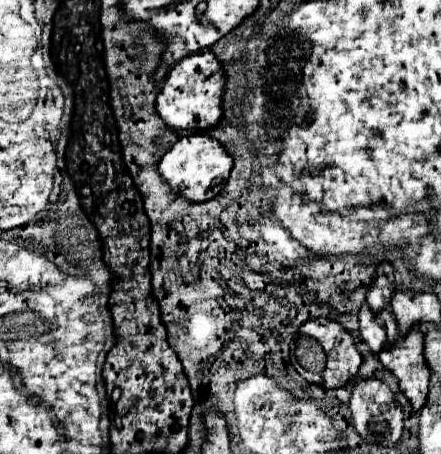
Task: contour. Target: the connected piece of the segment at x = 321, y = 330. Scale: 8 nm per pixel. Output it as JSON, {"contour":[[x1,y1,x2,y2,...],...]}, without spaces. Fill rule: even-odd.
{"contour":[[326,317,310,319,300,327,298,335,316,339,326,353,326,367,320,377,324,389,340,389,358,375,362,357,340,323]]}

